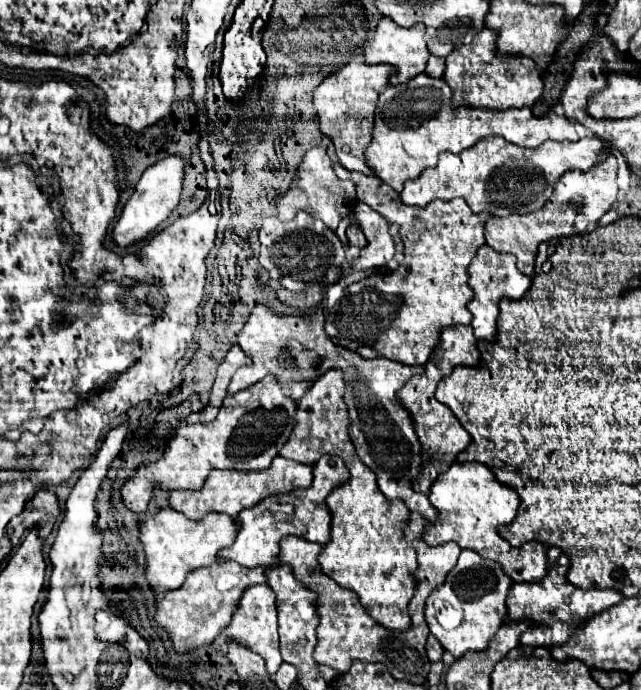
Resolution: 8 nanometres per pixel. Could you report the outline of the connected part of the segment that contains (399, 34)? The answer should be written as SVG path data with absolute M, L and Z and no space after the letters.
M381 18L373 38L365 44L365 58L369 64L393 64L397 68L393 74L393 84L409 82L417 74L425 72L427 66L429 48L425 42L425 26L415 24L411 28L401 28L391 18Z

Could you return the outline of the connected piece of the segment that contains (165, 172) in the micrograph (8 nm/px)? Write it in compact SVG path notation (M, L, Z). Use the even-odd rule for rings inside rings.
M171 154L157 164L149 166L143 176L139 178L133 196L127 200L121 218L115 222L113 238L119 246L133 244L141 238L145 238L149 232L153 232L179 204L179 196L183 190L183 178L185 178L185 160L179 154Z

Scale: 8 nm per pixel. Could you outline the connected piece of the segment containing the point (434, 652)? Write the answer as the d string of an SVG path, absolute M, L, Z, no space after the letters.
M435 636L427 638L427 646L425 648L427 648L427 656L429 656L431 662L439 662L441 656L443 656L443 652L445 652L445 648L439 644L439 640Z

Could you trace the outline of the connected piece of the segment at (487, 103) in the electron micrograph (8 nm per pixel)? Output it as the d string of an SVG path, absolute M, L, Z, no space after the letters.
M483 28L471 44L453 48L447 56L443 78L453 90L453 104L471 104L473 108L529 108L543 92L543 74L539 72L539 66L533 64L533 58L519 54L501 56L497 50L497 32L489 28Z

